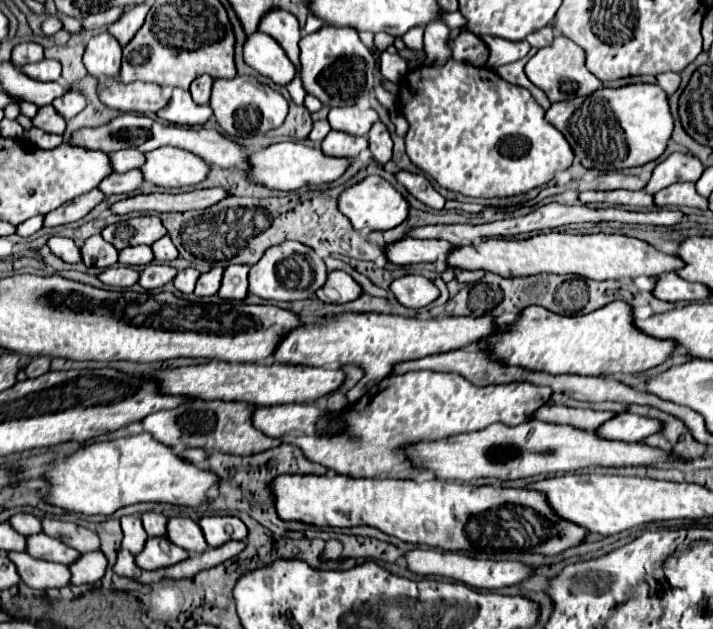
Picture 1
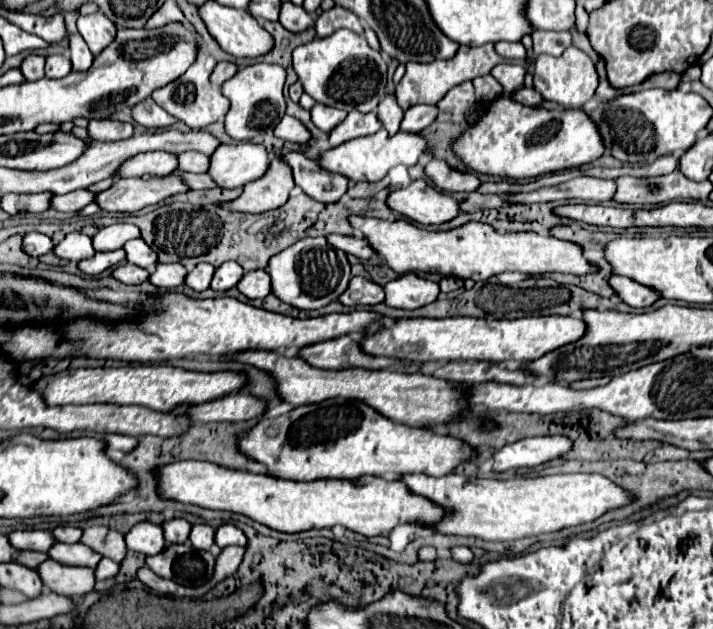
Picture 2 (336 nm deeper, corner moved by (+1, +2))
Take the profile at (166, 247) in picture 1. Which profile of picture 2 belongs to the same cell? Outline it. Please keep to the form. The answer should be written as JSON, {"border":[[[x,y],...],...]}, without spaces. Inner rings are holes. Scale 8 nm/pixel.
{"border":[[[142,238],[128,240],[128,244],[124,244],[124,250],[126,250],[126,260],[140,268],[150,268],[158,262],[156,252],[152,252],[152,248],[148,248],[148,244],[144,244]]]}

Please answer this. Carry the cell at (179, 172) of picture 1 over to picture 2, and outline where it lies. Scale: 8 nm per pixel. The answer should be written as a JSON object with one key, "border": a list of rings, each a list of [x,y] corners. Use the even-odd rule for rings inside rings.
{"border":[[[240,142],[234,146],[220,144],[220,148],[212,152],[210,160],[212,164],[208,174],[220,188],[244,186],[260,178],[270,164],[266,148],[250,142]]]}

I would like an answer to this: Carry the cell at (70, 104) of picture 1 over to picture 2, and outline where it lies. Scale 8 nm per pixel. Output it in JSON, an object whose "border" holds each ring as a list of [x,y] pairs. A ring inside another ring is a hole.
{"border":[[[70,34],[70,52],[72,52],[72,70],[84,72],[92,66],[94,56],[90,54],[88,46],[84,44],[84,38],[80,34]]]}

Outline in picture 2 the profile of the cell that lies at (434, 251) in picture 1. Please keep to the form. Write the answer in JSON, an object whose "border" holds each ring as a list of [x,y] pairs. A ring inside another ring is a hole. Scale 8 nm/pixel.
{"border":[[[330,234],[330,236],[326,236],[326,240],[328,240],[334,248],[340,248],[340,250],[344,250],[346,254],[354,254],[354,256],[364,258],[364,260],[376,256],[376,252],[372,250],[372,246],[370,246],[364,238],[342,236],[342,234]]]}

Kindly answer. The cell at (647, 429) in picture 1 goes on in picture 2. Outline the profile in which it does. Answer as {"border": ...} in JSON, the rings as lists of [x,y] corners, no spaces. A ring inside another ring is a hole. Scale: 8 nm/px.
{"border":[[[564,436],[524,438],[504,446],[494,454],[494,470],[504,472],[510,468],[538,466],[554,458],[562,458],[568,452],[568,448],[572,448],[572,440]]]}

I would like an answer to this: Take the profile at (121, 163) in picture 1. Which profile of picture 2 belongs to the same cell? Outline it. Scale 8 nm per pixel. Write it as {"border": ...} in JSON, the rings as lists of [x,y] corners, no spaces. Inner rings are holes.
{"border":[[[182,152],[178,154],[178,168],[186,172],[196,172],[202,174],[208,170],[208,156],[200,152]]]}

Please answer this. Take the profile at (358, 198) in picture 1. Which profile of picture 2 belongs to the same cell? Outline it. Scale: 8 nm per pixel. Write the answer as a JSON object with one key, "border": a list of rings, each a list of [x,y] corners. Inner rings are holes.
{"border":[[[426,180],[390,192],[386,204],[418,224],[442,224],[458,214],[458,202],[450,194],[432,188]]]}

